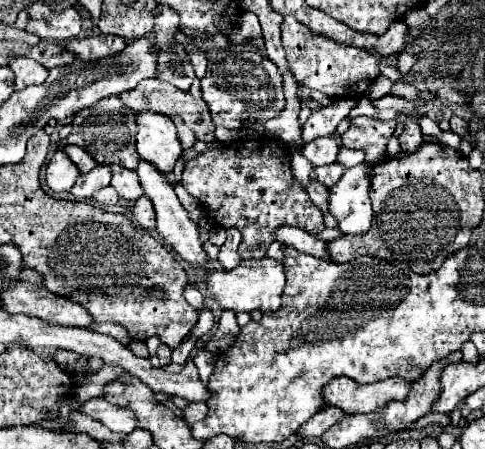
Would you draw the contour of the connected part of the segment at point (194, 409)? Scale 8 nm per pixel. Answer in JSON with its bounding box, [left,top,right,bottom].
[183,403,209,425]

